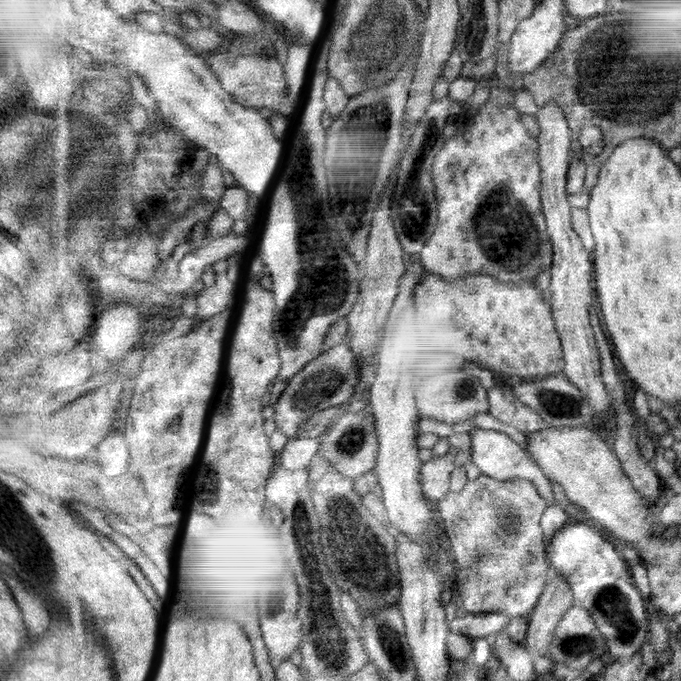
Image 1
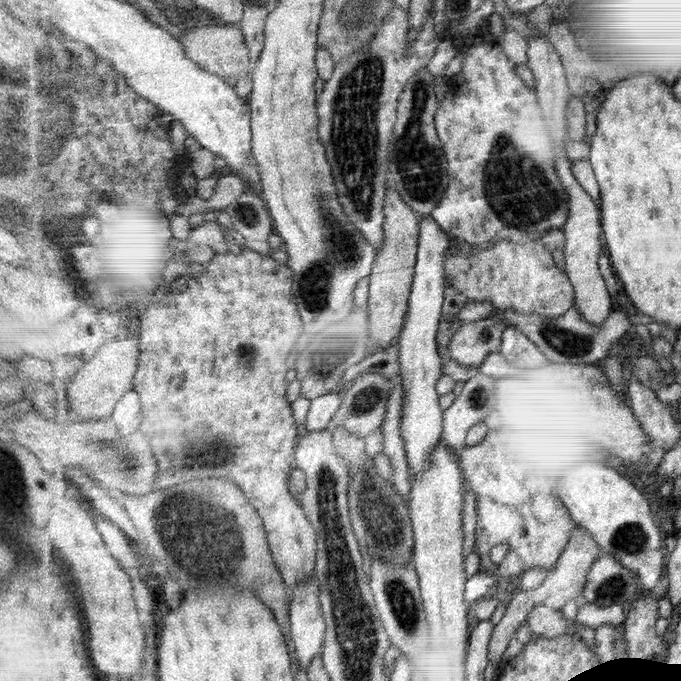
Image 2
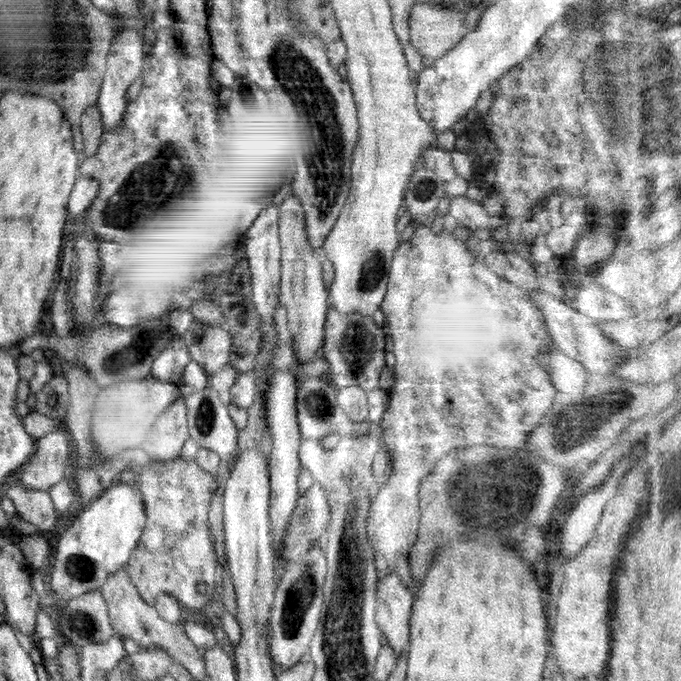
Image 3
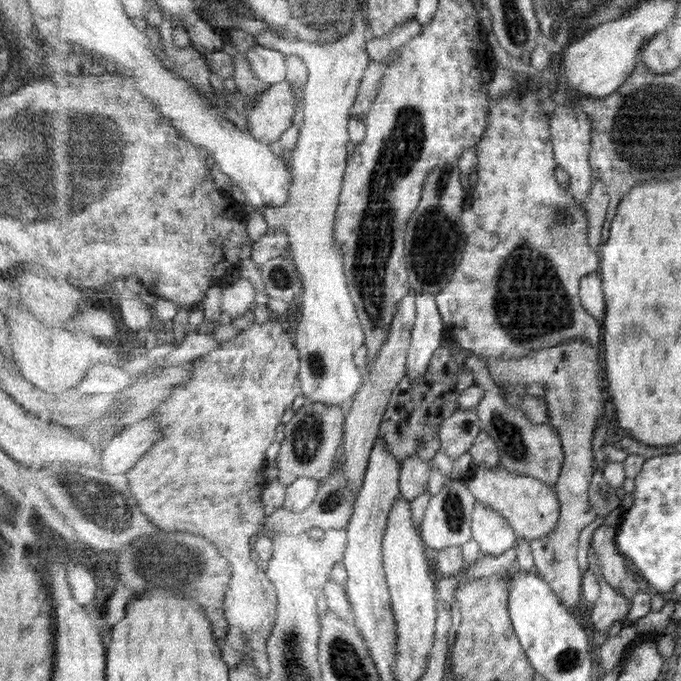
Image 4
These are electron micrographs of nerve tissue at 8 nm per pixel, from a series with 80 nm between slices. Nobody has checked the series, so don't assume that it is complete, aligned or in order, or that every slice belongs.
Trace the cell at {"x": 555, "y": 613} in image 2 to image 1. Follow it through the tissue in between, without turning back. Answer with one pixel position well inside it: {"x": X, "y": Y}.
{"x": 519, "y": 663}

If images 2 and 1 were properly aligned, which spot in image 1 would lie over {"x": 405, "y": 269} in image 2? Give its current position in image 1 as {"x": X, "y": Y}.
{"x": 386, "y": 309}

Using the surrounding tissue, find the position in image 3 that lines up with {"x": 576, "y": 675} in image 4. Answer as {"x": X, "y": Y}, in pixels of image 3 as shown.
{"x": 74, "y": 580}

